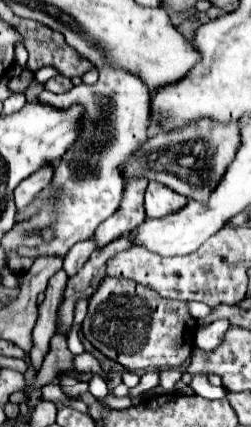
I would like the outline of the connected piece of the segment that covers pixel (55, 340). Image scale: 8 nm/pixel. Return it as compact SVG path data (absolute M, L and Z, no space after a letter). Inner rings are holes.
M55 334L51 338L51 348L49 354L45 356L45 362L41 366L41 370L37 372L37 386L45 386L49 382L53 382L59 374L63 374L65 370L73 370L73 354L67 350L67 338Z

